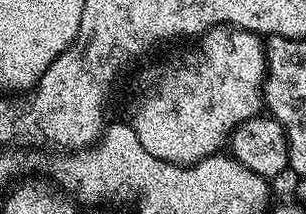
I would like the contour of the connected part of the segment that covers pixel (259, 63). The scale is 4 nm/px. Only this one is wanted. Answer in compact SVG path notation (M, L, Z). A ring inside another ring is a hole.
M214 28L200 42L201 50L189 50L179 55L177 62L167 63L158 72L157 79L138 96L131 119L139 144L143 144L151 156L164 162L174 162L177 166L192 166L201 158L218 153L228 143L236 126L258 117L263 110L267 59L262 39L251 30Z

